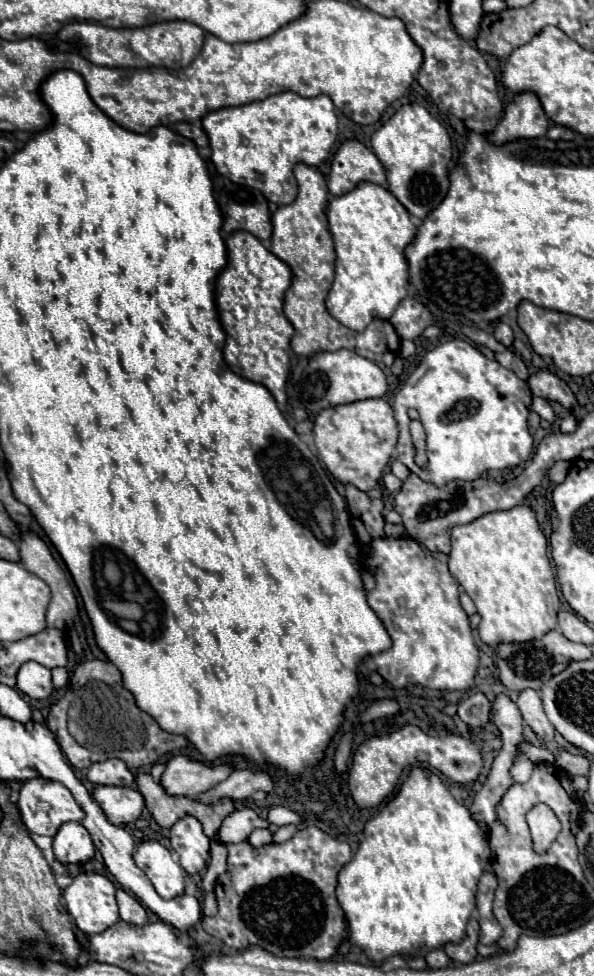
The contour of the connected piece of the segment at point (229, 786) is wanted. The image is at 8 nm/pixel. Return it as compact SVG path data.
M234 770L224 782L216 784L208 792L202 792L200 796L196 796L196 800L202 804L216 804L222 802L224 798L230 798L234 802L244 802L248 798L264 800L272 786L274 784L266 772Z

